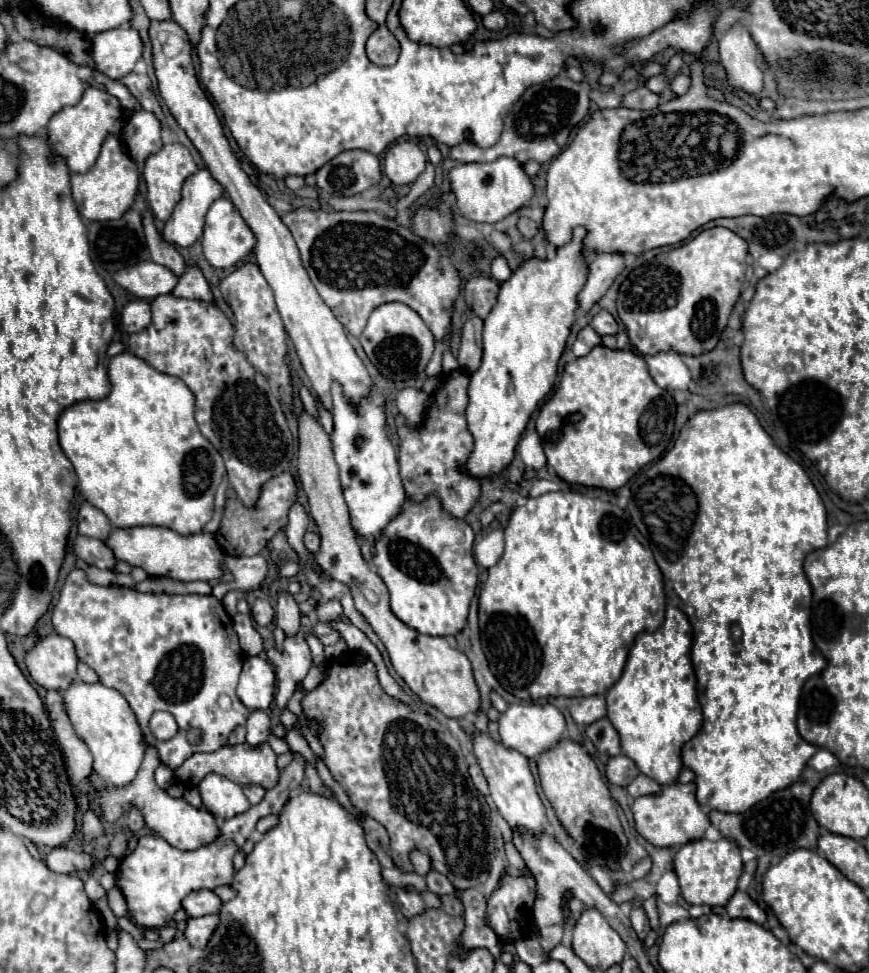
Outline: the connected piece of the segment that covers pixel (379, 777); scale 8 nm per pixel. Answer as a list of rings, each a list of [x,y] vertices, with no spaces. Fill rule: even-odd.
[[[346,652],[334,660],[328,662],[328,668],[326,668],[326,678],[322,680],[322,684],[318,688],[314,688],[312,692],[308,692],[302,700],[302,712],[308,720],[316,720],[320,724],[320,734],[318,734],[318,740],[322,742],[324,746],[324,762],[328,766],[328,770],[332,772],[334,780],[344,788],[344,792],[348,794],[352,806],[356,806],[360,812],[364,812],[366,816],[374,818],[376,822],[380,822],[386,830],[388,830],[388,836],[390,836],[390,854],[392,854],[392,860],[394,860],[394,866],[398,870],[404,870],[404,872],[414,872],[414,866],[410,862],[410,852],[412,850],[422,850],[430,856],[432,860],[432,870],[444,874],[456,888],[464,890],[464,888],[478,888],[482,886],[486,880],[488,880],[488,874],[490,874],[490,862],[494,860],[496,856],[496,848],[494,848],[494,836],[490,834],[490,808],[486,804],[486,798],[476,792],[474,784],[472,784],[472,778],[468,776],[468,764],[464,760],[464,754],[462,754],[462,748],[458,744],[458,740],[450,734],[450,730],[442,724],[438,724],[434,718],[430,718],[426,712],[418,710],[418,708],[412,708],[392,696],[388,696],[380,682],[378,682],[378,676],[376,676],[376,666],[374,662],[364,656],[364,654],[356,654],[356,652]]]

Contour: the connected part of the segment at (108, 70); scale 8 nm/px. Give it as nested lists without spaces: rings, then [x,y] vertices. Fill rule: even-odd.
[[[132,26],[100,32],[92,38],[92,58],[96,68],[114,80],[134,70],[134,64],[142,56],[142,48],[140,34]]]

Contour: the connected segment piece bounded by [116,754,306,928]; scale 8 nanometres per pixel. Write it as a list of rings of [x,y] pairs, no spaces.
[[[294,754],[294,760],[280,774],[280,780],[276,782],[276,786],[266,790],[264,800],[260,804],[252,806],[248,812],[242,812],[240,816],[226,820],[220,826],[218,838],[206,846],[200,846],[196,850],[178,850],[178,848],[172,848],[164,838],[154,836],[154,834],[138,838],[136,850],[122,860],[118,874],[116,874],[116,884],[128,902],[128,912],[130,912],[132,920],[144,928],[166,926],[172,920],[174,912],[180,910],[182,898],[186,894],[190,894],[192,890],[202,890],[202,888],[212,890],[216,886],[230,884],[232,876],[234,876],[232,858],[238,852],[238,848],[246,842],[246,838],[250,836],[256,822],[262,816],[280,814],[286,800],[304,786],[304,782],[306,782],[304,780],[304,762],[306,760],[302,754]]]

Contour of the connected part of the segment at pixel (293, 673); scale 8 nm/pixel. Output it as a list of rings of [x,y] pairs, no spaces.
[[[298,632],[296,636],[288,636],[282,644],[282,650],[275,647],[267,651],[270,664],[276,668],[278,676],[278,692],[276,692],[276,704],[278,708],[286,708],[288,700],[296,692],[298,684],[304,680],[312,666],[310,648],[304,640],[304,636]]]

